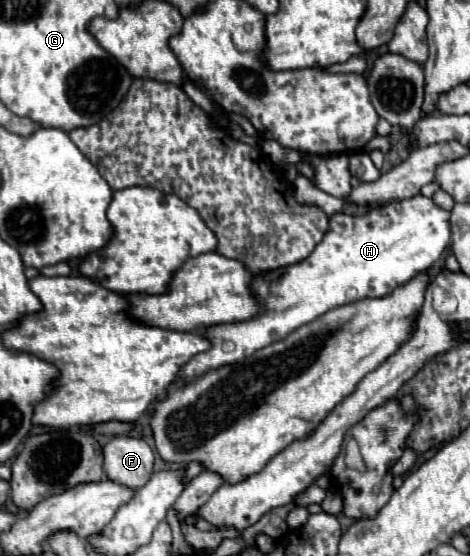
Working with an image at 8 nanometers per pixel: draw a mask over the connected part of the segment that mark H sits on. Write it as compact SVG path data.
M423 195L391 201L389 205L377 207L363 217L343 213L333 215L329 235L325 235L307 259L257 275L257 295L265 295L265 303L269 303L269 311L265 311L265 315L245 323L207 329L213 347L189 361L189 367L185 367L185 379L195 379L209 369L237 363L243 355L249 357L253 351L265 347L265 343L283 339L329 309L355 303L365 297L389 295L395 287L407 283L419 271L431 269L439 261L441 253L451 243L449 217L451 211L437 207L431 197Z

